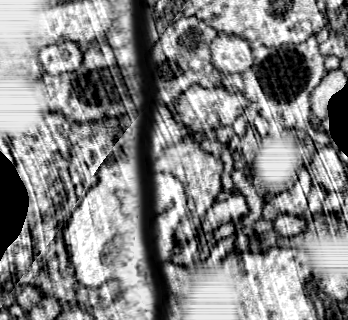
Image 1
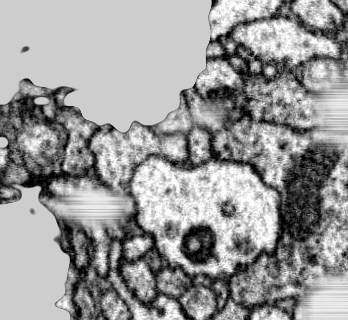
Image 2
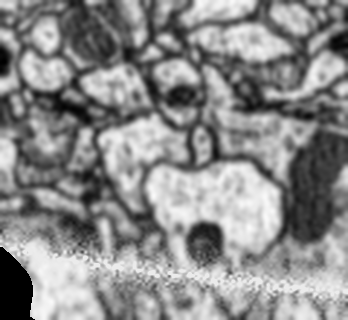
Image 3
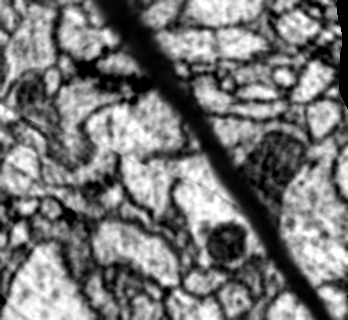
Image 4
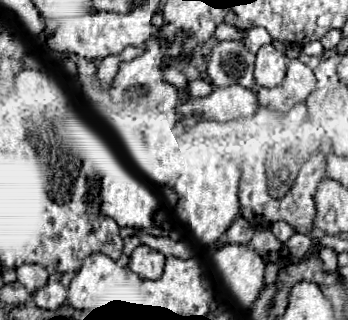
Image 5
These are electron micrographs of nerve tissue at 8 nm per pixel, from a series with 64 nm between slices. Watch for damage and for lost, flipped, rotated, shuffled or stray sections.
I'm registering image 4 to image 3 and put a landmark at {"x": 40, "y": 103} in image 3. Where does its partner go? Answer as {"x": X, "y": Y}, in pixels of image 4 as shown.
{"x": 80, "y": 79}

